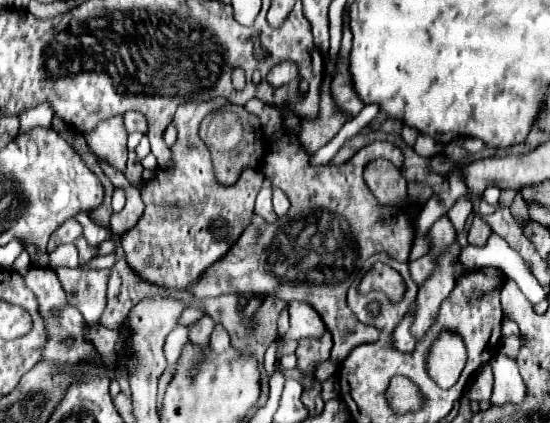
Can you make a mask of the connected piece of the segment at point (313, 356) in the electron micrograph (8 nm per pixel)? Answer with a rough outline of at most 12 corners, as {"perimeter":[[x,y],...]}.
{"perimeter":[[303,338],[295,350],[297,368],[313,378],[315,364],[329,358],[333,340]]}

